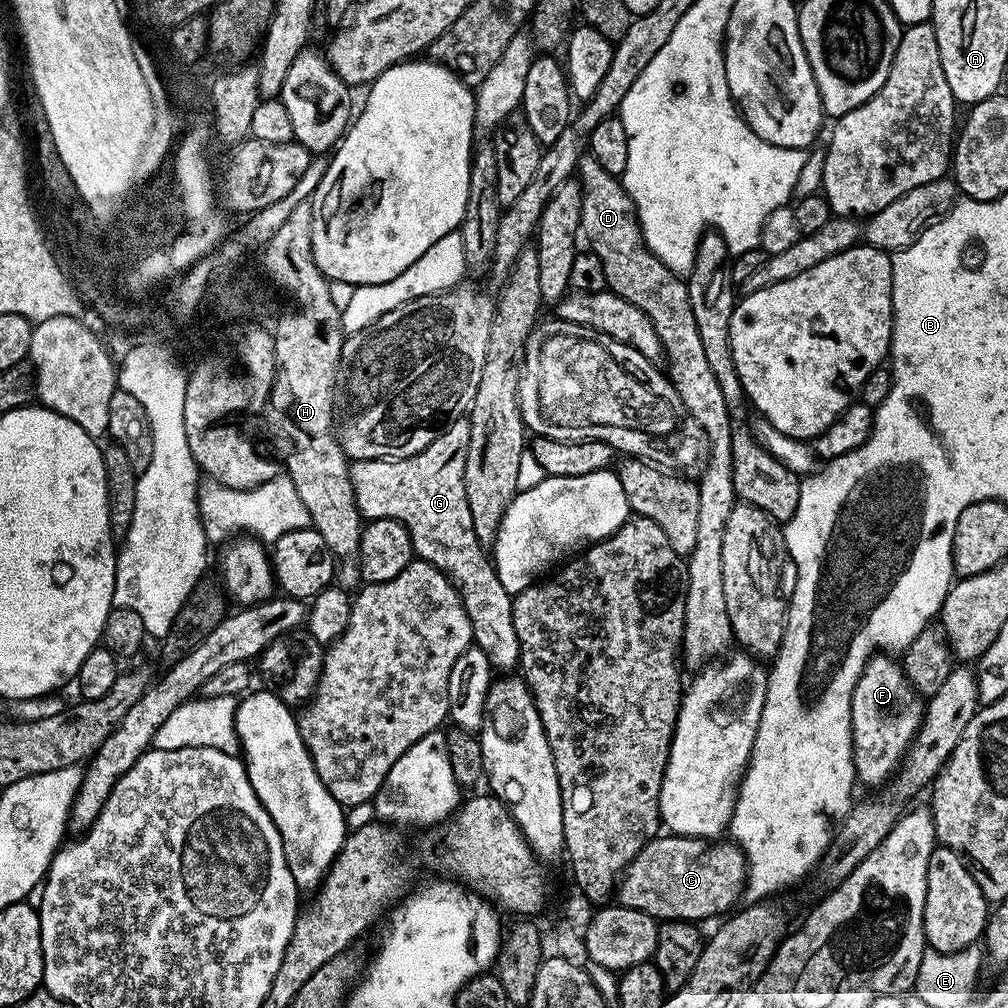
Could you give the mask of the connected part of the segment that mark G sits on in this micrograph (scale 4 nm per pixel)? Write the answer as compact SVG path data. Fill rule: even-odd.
M467 419L459 420L450 427L424 452L407 456L401 460L358 460L351 465L354 498L365 521L397 520L406 526L412 539L412 551L419 559L433 564L439 572L451 580L452 585L460 593L466 614L470 618L472 638L475 647L490 658L493 669L512 670L520 663L520 647L518 646L518 630L514 630L514 614L512 598L506 586L498 582L493 561L489 553L481 548L474 534L474 522L470 522L470 506L466 502L466 486L464 471L466 470L466 450L470 446L470 426Z

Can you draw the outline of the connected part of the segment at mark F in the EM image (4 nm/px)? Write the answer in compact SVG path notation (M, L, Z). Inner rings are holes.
M876 654L865 664L858 682L854 686L852 695L852 761L856 767L856 779L862 785L869 784L872 790L879 789L892 779L897 768L900 767L907 751L912 747L917 725L904 724L898 728L894 724L880 724L883 720L913 720L919 722L924 719L925 701L919 692L913 688L899 663L896 664L891 655Z

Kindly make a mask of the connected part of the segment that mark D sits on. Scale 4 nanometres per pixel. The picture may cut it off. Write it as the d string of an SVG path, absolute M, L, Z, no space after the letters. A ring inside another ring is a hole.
M591 154L580 157L578 179L582 194L582 214L580 215L582 236L589 240L591 251L596 252L601 259L605 271L607 291L626 298L626 302L634 302L642 314L650 318L654 330L658 330L658 338L664 347L663 359L668 360L666 375L672 381L678 398L686 406L686 410L702 426L708 443L708 458L703 461L702 471L698 476L698 539L694 542L694 550L686 558L688 569L688 589L686 590L686 610L684 611L684 635L682 637L682 660L700 670L723 657L728 647L733 647L734 633L730 626L730 618L726 614L726 594L722 594L722 534L726 534L726 521L730 518L730 510L738 503L734 490L734 474L732 473L732 429L734 421L728 413L726 398L722 398L722 386L718 386L718 378L714 378L714 370L710 370L710 362L706 362L706 353L702 351L702 337L698 334L698 322L694 322L694 310L690 310L687 283L676 273L671 272L648 249L648 243L640 229L636 218L636 205L628 196L623 183L617 177L611 176L595 160Z

